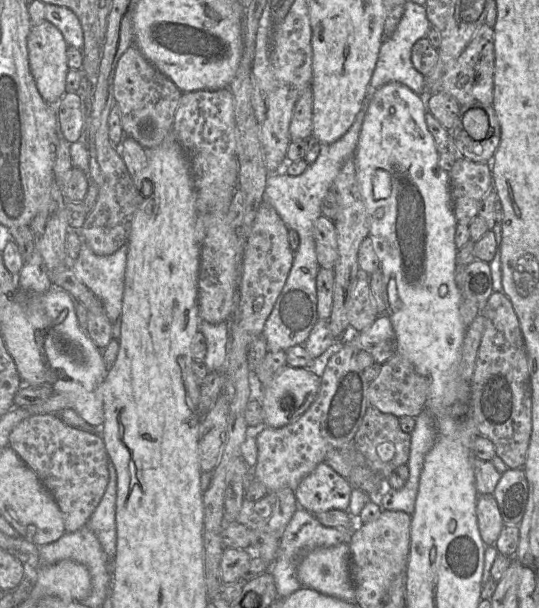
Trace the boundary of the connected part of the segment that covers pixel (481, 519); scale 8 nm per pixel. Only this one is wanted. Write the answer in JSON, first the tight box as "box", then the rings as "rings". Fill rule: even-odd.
{"box":[476,494,504,545],"rings":[[[492,494],[479,495],[476,505],[478,528],[483,542],[494,545],[504,526],[504,522]]]}

